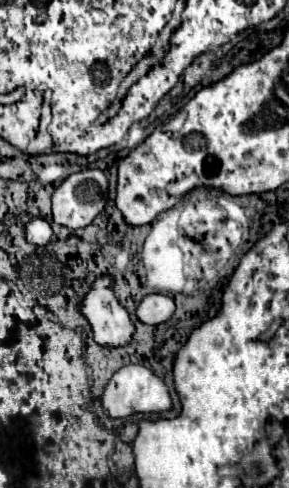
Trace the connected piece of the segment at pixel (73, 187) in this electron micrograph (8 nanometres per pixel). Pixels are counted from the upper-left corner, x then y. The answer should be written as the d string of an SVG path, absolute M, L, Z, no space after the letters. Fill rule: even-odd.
M100 169L72 173L52 195L52 219L68 229L80 229L104 209L108 179Z

